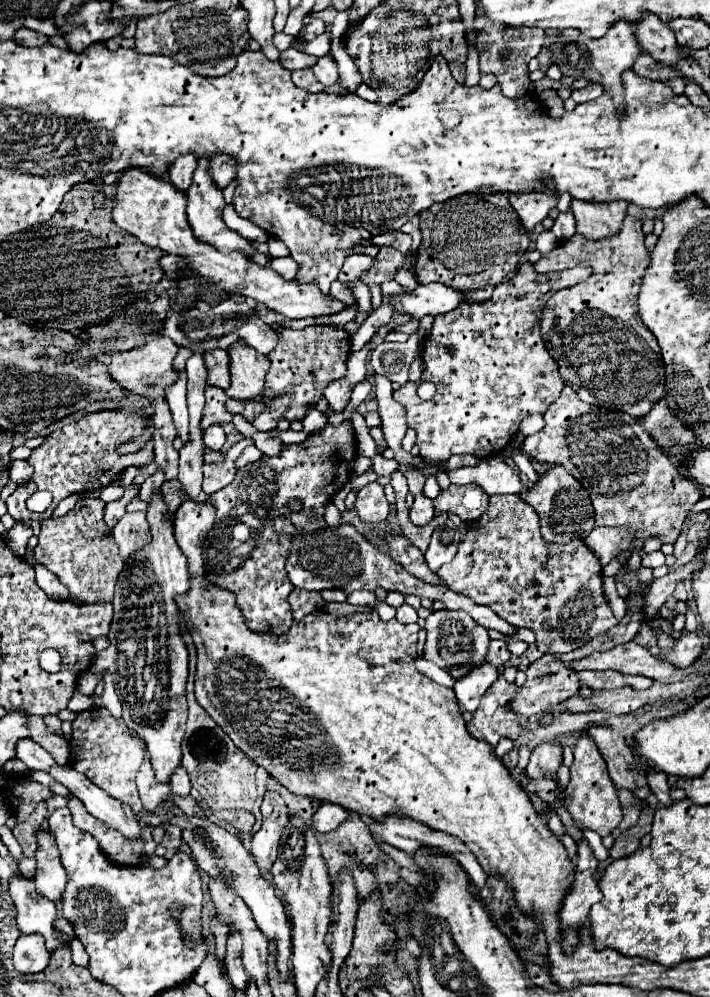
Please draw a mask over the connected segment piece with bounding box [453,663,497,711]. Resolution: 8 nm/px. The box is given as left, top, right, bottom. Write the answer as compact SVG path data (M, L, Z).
M485 663L483 667L473 669L469 675L455 681L455 695L459 695L459 707L465 711L475 711L479 707L481 695L491 687L497 679L497 667Z

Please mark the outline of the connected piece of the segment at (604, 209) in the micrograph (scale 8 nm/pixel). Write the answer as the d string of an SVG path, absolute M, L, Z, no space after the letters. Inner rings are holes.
M573 199L571 211L577 221L577 233L599 241L619 233L619 227L627 215L627 201L585 203Z

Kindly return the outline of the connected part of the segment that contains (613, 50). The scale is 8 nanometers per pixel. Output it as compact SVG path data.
M619 21L601 39L589 39L583 37L577 43L553 43L549 45L551 61L559 65L563 75L569 75L573 79L587 77L593 83L601 83L607 93L613 95L615 105L623 107L623 87L621 87L621 73L625 69L631 69L637 55L641 53L641 47L633 35L633 27L627 21Z

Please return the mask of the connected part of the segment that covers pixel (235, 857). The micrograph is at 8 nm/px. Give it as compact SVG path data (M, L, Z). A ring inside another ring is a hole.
M173 817L171 823L179 825L183 831L183 839L189 845L193 859L197 861L197 867L201 871L205 871L209 877L221 877L229 889L233 889L243 901L245 905L251 909L253 919L259 927L259 931L267 937L267 941L275 941L277 943L277 971L281 975L281 979L291 979L291 967L289 967L289 959L291 959L291 927L285 915L285 907L281 903L281 899L275 893L275 887L263 879L261 871L257 871L257 863L253 863L253 855L243 847L243 843L227 833L223 827L215 825L213 821L205 819L205 817Z

